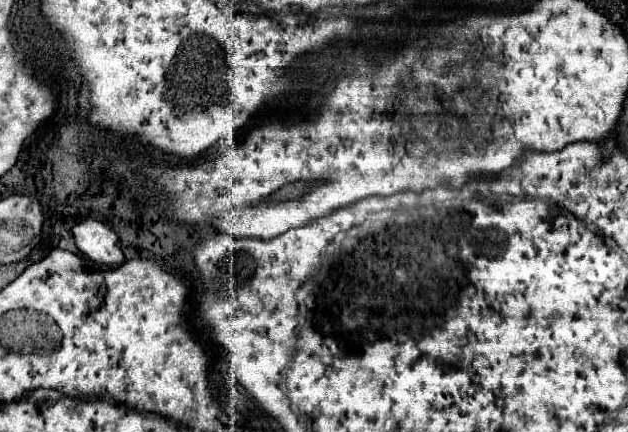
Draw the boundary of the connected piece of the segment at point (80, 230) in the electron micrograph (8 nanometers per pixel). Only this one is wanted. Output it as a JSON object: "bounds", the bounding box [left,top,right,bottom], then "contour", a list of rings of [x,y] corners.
{"bounds":[73,218,123,266],"contour":[[[87,218],[73,226],[73,236],[79,252],[87,256],[91,262],[107,266],[119,266],[123,262],[119,238],[103,222]]]}

